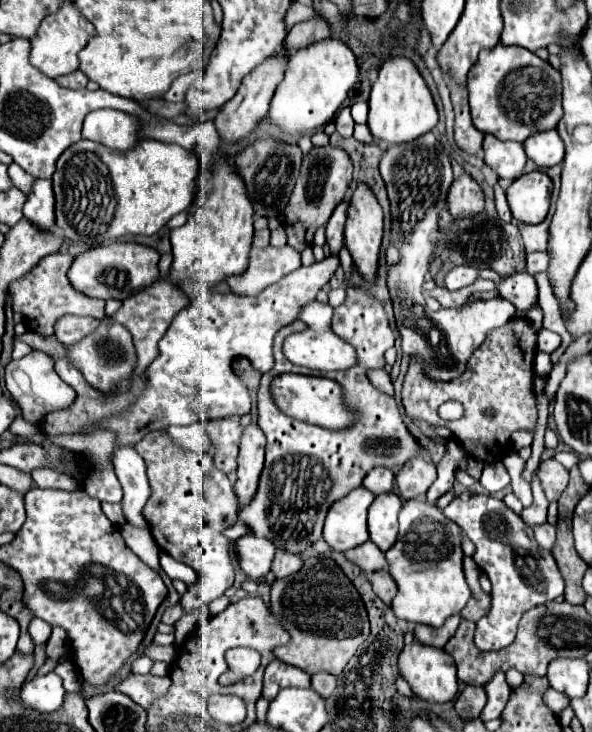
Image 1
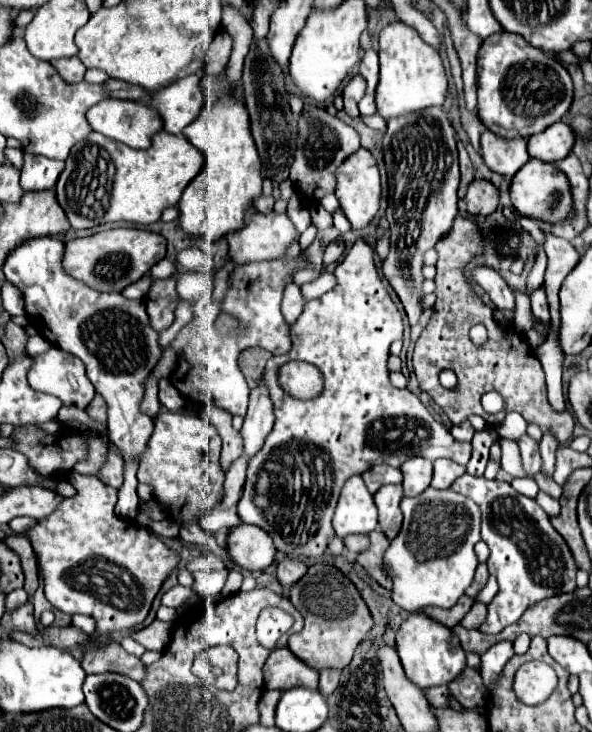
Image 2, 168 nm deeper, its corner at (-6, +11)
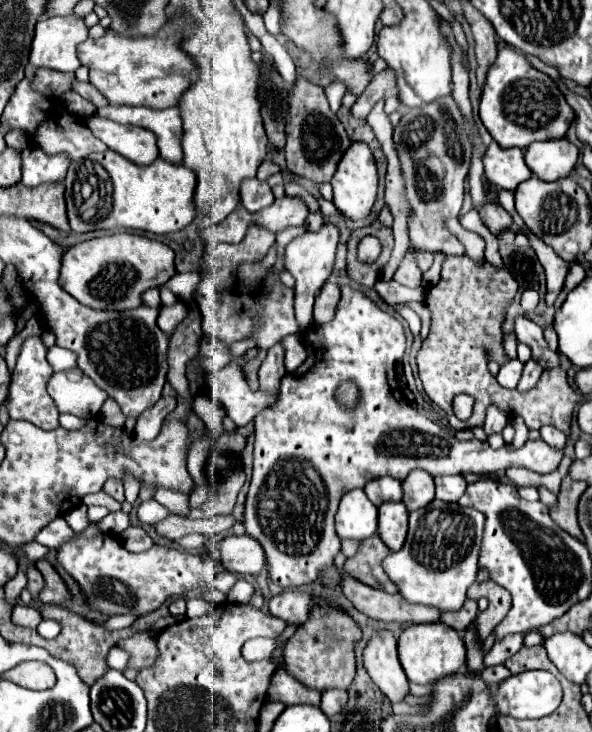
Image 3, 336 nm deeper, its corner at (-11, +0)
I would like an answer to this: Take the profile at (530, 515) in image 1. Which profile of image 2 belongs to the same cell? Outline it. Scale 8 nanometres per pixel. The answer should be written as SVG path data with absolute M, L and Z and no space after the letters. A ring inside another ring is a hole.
M545 433L541 443L539 443L539 449L541 449L541 459L543 459L543 467L541 467L541 473L551 477L553 475L553 465L555 465L555 449L557 449L557 441L551 437L551 433Z

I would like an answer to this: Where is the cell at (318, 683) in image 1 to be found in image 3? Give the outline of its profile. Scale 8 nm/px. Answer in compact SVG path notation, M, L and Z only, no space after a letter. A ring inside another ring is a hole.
M324 690L320 710L326 716L334 716L346 706L346 702L348 702L348 692L346 690Z

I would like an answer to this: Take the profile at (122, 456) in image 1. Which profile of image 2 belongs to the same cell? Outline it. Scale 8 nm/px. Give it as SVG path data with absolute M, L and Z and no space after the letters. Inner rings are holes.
M43 237L39 241L29 241L27 245L21 245L15 253L11 253L11 257L7 257L7 261L3 265L5 279L21 289L29 325L33 325L37 329L37 333L41 337L45 337L49 343L53 343L55 347L59 347L83 361L89 381L93 383L97 393L101 393L105 397L105 401L109 405L109 411L107 411L109 413L109 439L111 439L111 443L117 445L125 463L141 461L141 457L147 449L149 437L153 433L151 417L139 413L139 403L143 399L141 385L149 377L149 373L153 371L153 367L157 365L157 361L161 357L161 349L157 343L159 335L151 329L141 299L131 301L131 299L125 299L121 293L99 293L99 291L87 287L83 281L69 277L63 269L63 251L65 251L65 243L55 237Z

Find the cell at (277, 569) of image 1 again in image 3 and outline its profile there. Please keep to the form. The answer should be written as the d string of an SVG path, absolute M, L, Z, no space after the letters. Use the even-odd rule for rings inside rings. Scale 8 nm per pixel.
M282 592L268 602L268 610L272 616L284 620L286 624L302 626L308 620L310 612L310 596L304 592Z

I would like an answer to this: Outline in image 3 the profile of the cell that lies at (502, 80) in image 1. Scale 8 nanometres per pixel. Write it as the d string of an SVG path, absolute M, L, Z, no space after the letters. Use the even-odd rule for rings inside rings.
M504 46L498 50L498 58L486 76L480 98L480 120L502 148L526 148L536 140L564 138L574 120L574 112L548 76L536 72L524 60L522 52Z

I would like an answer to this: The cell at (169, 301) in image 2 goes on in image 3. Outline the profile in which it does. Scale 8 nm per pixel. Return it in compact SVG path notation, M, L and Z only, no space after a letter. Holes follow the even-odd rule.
M176 302L174 306L168 308L160 308L158 314L158 328L166 334L170 334L182 320L186 318L186 306L182 302Z

